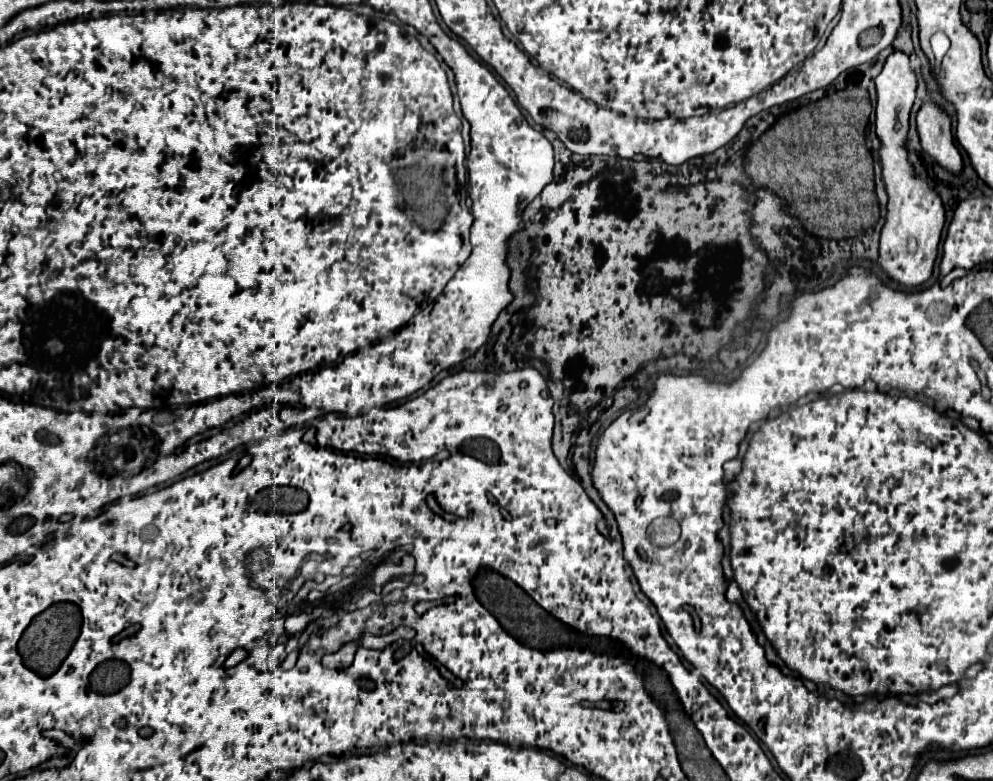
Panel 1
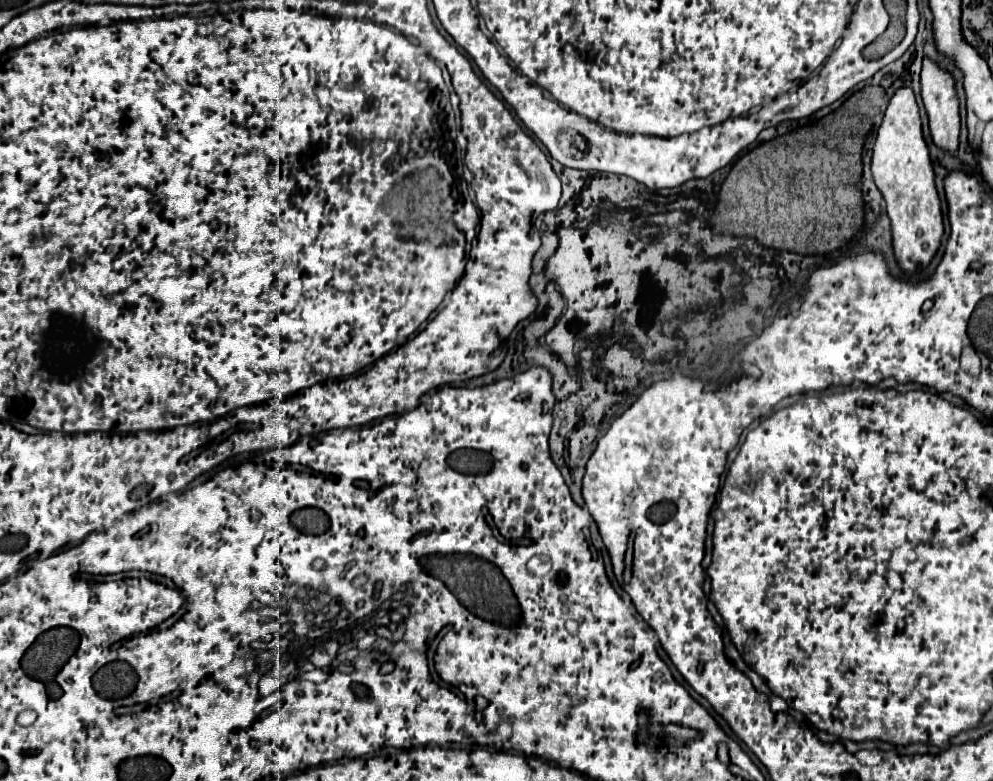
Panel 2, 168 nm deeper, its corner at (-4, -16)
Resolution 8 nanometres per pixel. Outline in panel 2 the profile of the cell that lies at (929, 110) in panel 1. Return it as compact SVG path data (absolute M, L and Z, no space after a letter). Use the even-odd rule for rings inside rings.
M929 58L923 60L921 96L929 114L933 144L947 154L955 154L959 144L959 100L955 82L951 74L941 70Z

